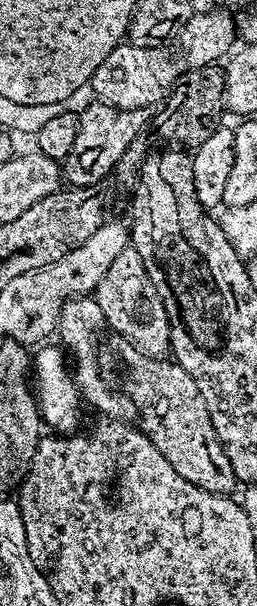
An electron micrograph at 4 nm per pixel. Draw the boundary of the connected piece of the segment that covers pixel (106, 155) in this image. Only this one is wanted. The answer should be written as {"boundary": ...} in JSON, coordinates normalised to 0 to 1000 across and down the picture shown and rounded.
{"boundary":[[[370,167],[307,188],[304,224],[288,241],[241,266],[241,289],[276,307],[374,309],[405,292],[467,272],[475,259],[514,236],[549,223],[568,206],[591,200],[588,178],[467,182],[420,170]]]}

